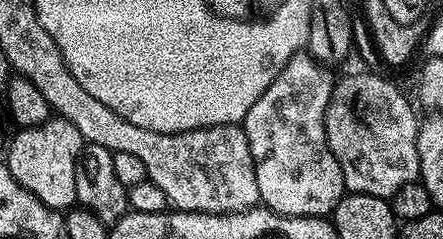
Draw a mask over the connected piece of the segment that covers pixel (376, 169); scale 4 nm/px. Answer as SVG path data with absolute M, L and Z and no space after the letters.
M357 72L354 76L345 76L336 81L333 85L330 104L326 108L325 116L326 140L329 143L331 153L338 159L339 166L342 167L345 186L349 192L362 192L372 196L384 196L391 198L399 186L407 186L414 183L420 177L421 167L419 166L419 150L417 149L417 129L419 127L419 116L413 113L413 108L409 105L409 100L392 84L389 80L384 80L381 76L372 76L369 72Z

